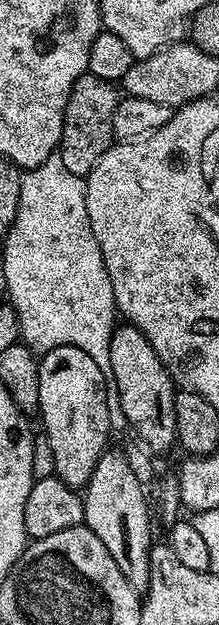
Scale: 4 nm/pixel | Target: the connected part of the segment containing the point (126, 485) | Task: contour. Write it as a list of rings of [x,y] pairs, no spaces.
[[[106,451],[98,459],[94,475],[82,490],[84,524],[94,531],[94,535],[98,535],[98,539],[102,539],[102,543],[106,543],[106,551],[114,555],[114,563],[118,563],[122,575],[126,575],[126,583],[137,591],[144,591],[150,583],[150,555],[154,544],[148,501],[144,498],[146,489],[131,471],[125,454],[112,452]]]

